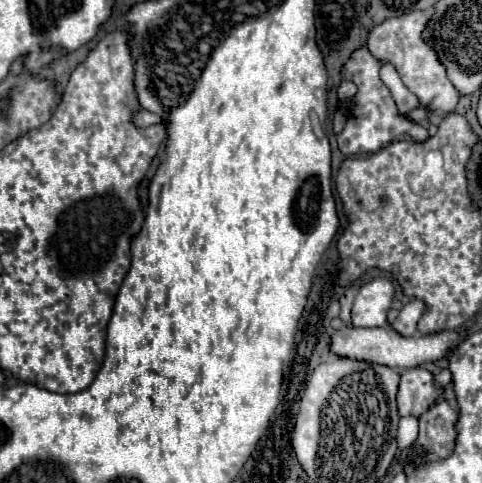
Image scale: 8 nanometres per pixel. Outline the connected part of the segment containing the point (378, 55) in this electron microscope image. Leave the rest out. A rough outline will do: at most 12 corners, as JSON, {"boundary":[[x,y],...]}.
{"boundary":[[429,15],[387,19],[367,47],[391,63],[431,113],[451,113],[459,91],[421,39]]}

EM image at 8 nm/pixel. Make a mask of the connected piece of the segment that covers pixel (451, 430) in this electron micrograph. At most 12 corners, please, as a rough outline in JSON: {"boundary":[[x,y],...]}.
{"boundary":[[439,401],[419,417],[417,449],[425,461],[455,447],[457,411]]}

